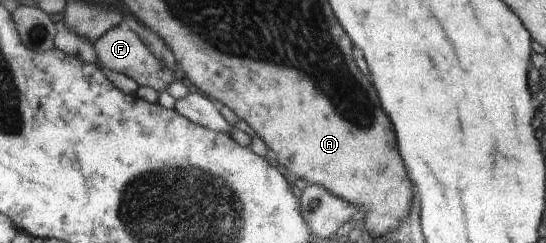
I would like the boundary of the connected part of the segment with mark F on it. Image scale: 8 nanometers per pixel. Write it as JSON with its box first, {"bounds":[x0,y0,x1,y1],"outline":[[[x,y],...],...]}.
{"bounds":[92,25,181,91],"outline":[[[124,25],[109,29],[92,44],[92,47],[101,67],[124,74],[132,78],[139,86],[149,86],[153,90],[163,91],[181,76],[178,69],[168,69],[156,56],[153,56],[153,53],[141,42],[141,39]]]}

